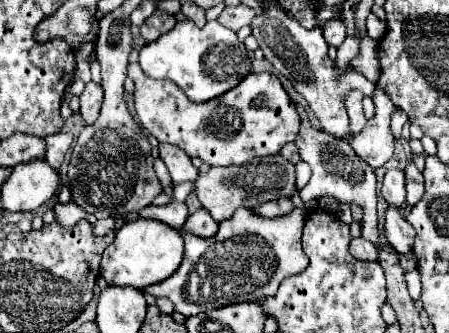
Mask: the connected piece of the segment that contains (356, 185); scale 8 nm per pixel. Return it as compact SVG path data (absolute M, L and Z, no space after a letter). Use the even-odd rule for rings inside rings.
M301 108L301 132L295 140L299 158L307 162L313 170L309 184L299 192L301 200L307 204L319 196L331 196L339 202L355 202L365 210L363 216L363 238L377 244L379 230L377 230L377 196L375 196L375 172L369 164L365 164L351 148L347 140L337 140L337 136L329 136L325 130L317 130L311 126L307 112Z

